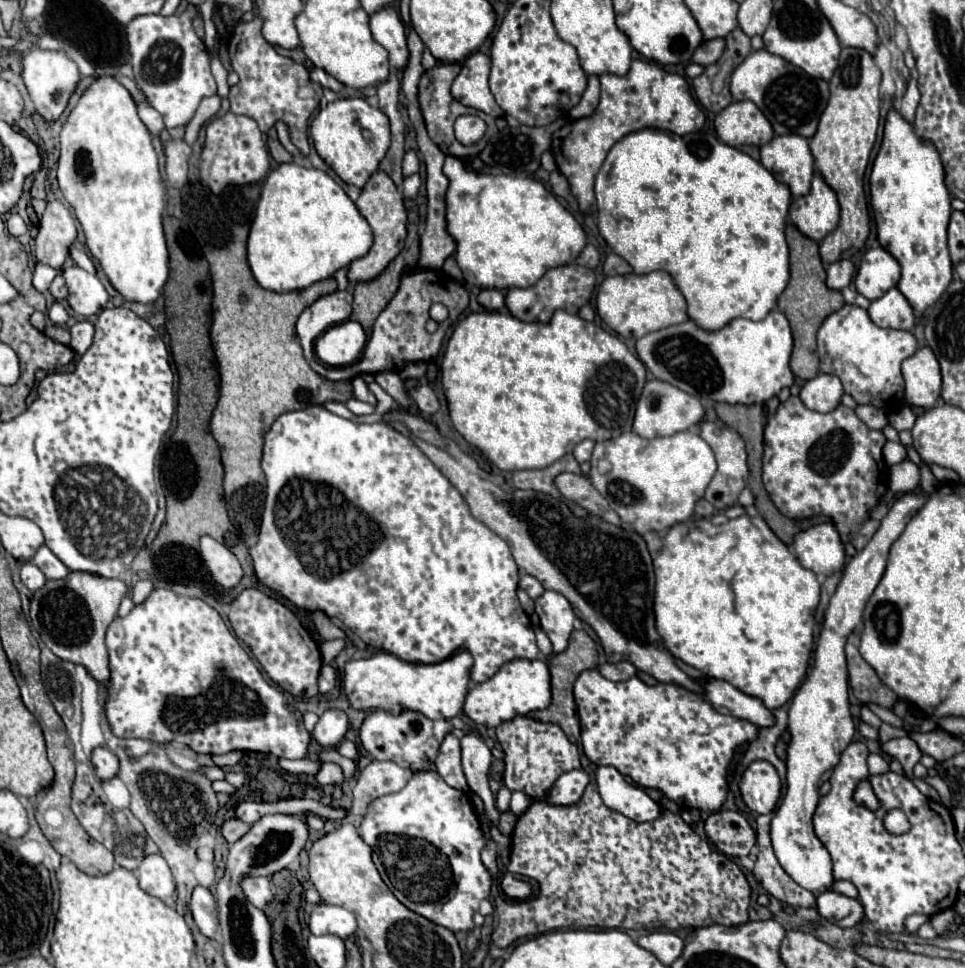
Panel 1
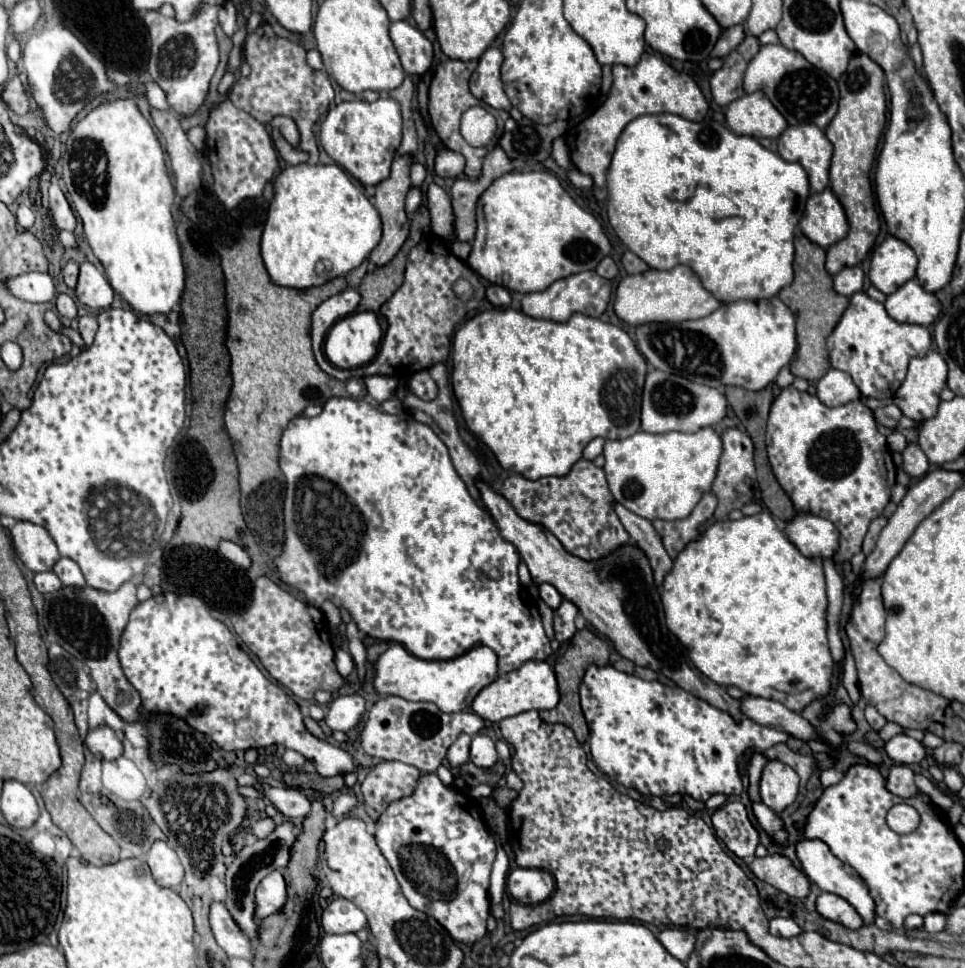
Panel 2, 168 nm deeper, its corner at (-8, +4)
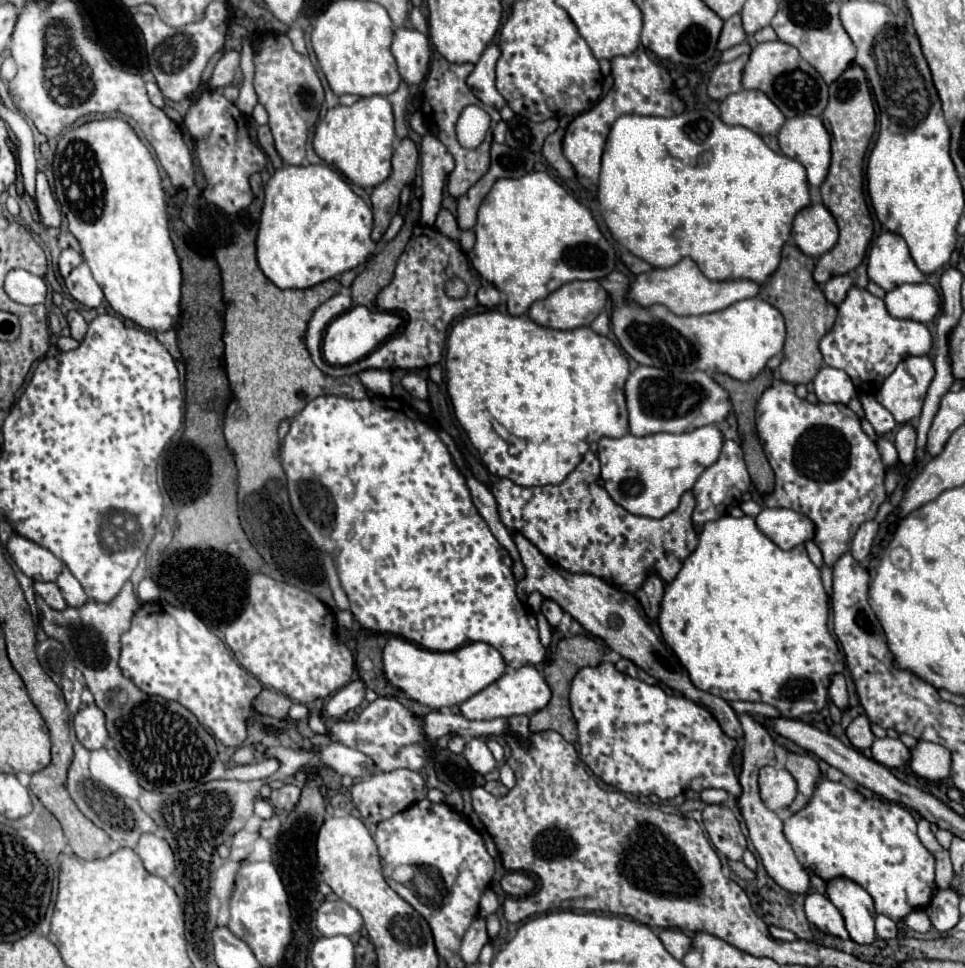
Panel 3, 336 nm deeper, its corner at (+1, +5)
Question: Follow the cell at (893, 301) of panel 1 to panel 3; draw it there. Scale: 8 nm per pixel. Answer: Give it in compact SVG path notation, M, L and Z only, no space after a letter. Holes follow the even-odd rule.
M928 282L902 284L890 290L884 302L894 318L910 318L924 324L940 312L940 294Z

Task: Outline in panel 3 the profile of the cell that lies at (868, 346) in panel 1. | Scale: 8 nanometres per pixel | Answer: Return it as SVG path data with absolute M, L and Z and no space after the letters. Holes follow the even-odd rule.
M852 286L848 290L846 300L838 306L838 318L834 328L820 342L824 362L828 366L844 370L862 394L878 394L880 384L894 372L902 358L926 356L930 348L932 336L922 322L890 316L884 300L858 286Z

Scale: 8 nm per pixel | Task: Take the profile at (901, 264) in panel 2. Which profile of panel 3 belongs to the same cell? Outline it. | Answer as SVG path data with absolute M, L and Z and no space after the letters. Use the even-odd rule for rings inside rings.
M894 232L880 234L872 244L868 254L868 276L886 292L906 282L926 280L926 274L914 264L904 238Z

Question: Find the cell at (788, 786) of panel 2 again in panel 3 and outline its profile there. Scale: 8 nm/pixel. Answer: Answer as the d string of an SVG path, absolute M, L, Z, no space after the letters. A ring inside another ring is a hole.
M764 766L760 770L760 796L768 810L788 808L796 798L792 774L784 768Z

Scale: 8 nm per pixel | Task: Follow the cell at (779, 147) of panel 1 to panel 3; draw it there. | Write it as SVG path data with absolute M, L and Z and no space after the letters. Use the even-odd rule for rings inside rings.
M794 116L778 132L780 150L804 164L808 182L820 186L830 168L830 134L818 116Z

